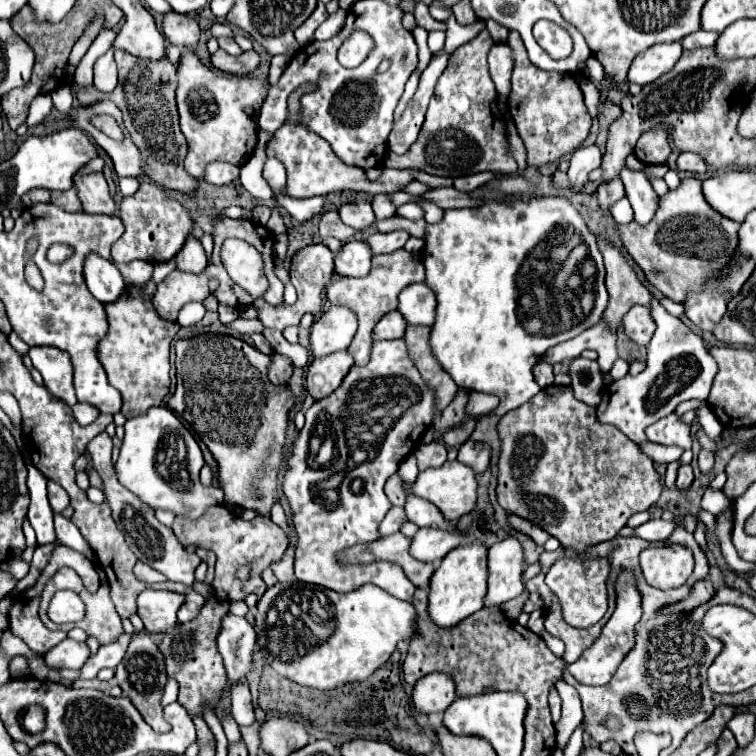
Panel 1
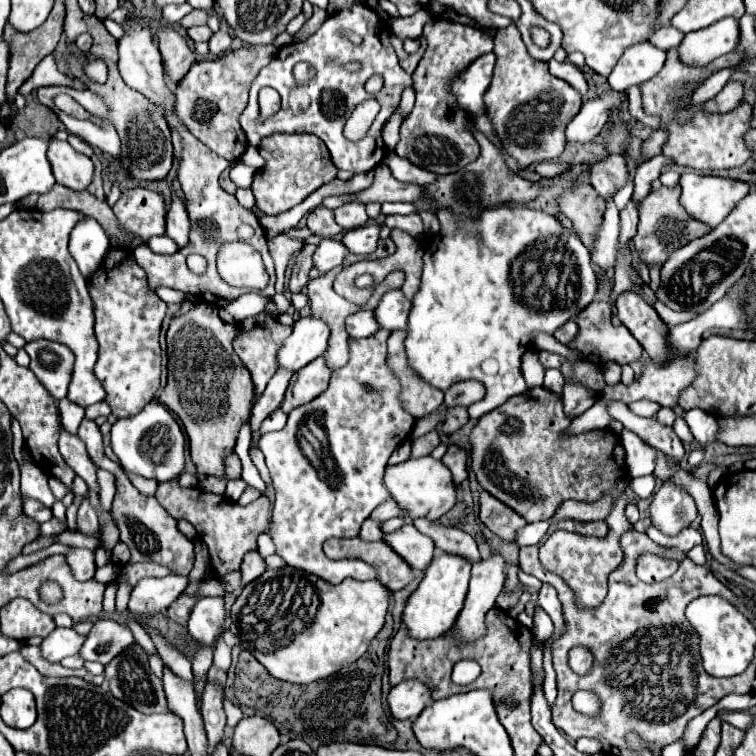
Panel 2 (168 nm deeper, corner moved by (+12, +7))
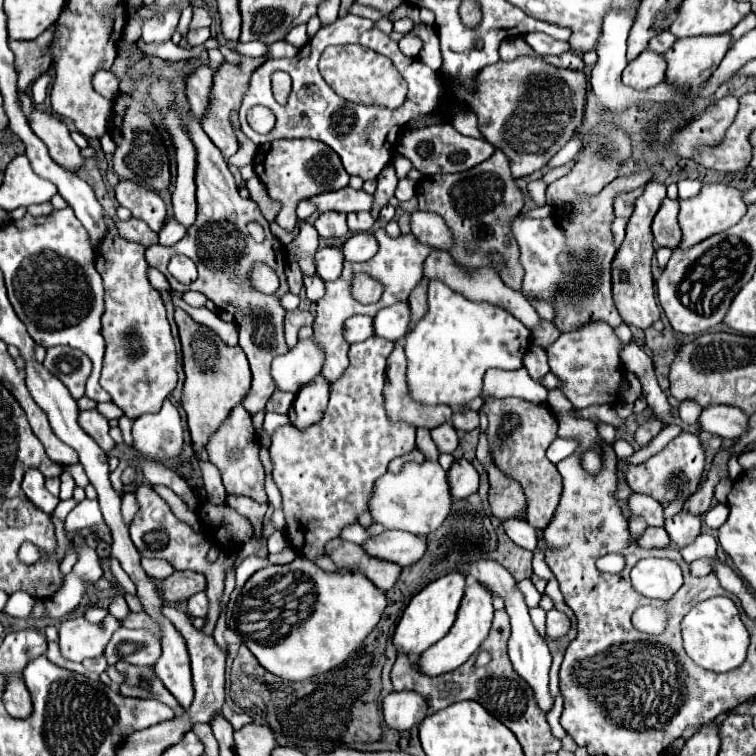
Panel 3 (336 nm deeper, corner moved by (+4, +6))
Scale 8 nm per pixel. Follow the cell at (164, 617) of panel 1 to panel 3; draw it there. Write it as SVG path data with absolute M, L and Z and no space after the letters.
M174 571L168 579L162 581L162 597L166 603L186 601L190 595L206 589L206 577L194 571Z

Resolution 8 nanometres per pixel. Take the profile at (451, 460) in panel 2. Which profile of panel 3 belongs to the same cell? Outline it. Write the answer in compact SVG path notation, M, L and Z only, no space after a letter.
M466 459L454 461L446 475L452 499L466 499L478 491L478 473Z

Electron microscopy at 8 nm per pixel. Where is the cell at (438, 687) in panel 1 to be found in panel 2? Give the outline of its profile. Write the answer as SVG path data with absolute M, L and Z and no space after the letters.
M408 678L394 686L388 694L388 706L398 720L416 720L420 712L432 702L432 690L416 678Z

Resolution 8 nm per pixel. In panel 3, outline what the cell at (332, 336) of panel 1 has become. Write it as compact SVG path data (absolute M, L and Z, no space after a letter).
M314 339L298 341L294 349L272 361L272 379L276 389L298 393L308 381L320 375L324 353Z

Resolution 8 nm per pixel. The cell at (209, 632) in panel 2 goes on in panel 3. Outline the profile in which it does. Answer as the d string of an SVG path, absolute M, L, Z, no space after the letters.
M196 593L196 595L192 595L192 597L186 601L186 611L188 611L192 617L206 617L206 613L208 613L206 593Z

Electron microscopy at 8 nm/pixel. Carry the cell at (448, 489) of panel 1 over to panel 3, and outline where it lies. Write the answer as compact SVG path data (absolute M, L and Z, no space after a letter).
M408 463L400 473L386 473L374 483L372 497L368 501L368 513L374 523L384 525L384 529L400 529L412 535L428 535L436 531L446 519L452 505L452 495L448 493L446 471L440 463Z

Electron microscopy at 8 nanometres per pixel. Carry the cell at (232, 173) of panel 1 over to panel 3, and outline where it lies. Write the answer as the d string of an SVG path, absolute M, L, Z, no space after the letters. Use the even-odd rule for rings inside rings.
M190 119L188 135L192 137L192 143L198 151L198 169L196 169L196 197L198 197L198 219L192 227L188 227L188 235L180 239L172 247L164 245L152 245L146 249L146 261L148 265L160 269L170 287L174 291L200 291L208 299L212 299L222 311L228 311L234 315L236 325L240 327L240 347L244 349L250 371L252 371L252 383L248 393L244 395L242 407L254 415L258 411L264 411L266 401L274 393L276 385L270 377L270 363L274 357L284 355L288 351L288 345L284 341L284 307L280 303L282 295L288 293L288 283L284 275L286 265L286 247L270 233L266 219L260 215L258 207L242 199L238 195L238 187L234 183L234 175L230 173L222 153L216 149L216 145L208 139L204 129L196 119ZM172 255L186 255L198 265L198 279L190 285L178 283L168 273L168 263ZM256 263L266 263L270 269L276 271L280 277L280 287L272 295L264 295L252 287L252 281L248 281L248 273Z

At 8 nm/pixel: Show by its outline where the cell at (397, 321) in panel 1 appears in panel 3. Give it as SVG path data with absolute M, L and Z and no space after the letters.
M350 317L344 323L344 339L352 343L360 343L368 337L372 337L372 317Z

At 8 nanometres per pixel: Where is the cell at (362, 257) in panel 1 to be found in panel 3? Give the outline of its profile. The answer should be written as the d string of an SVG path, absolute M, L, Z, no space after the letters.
M324 247L316 253L314 261L316 261L316 273L324 281L332 281L332 279L340 277L340 273L342 273L344 255L340 253L340 247Z

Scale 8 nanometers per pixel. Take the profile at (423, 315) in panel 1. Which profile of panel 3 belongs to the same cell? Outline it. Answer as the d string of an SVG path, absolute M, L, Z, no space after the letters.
M396 303L388 309L382 309L374 317L374 335L388 341L398 341L406 335L408 323L410 323L408 303Z

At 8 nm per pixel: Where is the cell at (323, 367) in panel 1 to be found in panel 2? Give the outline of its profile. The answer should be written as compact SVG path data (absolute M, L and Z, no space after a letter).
M324 356L312 360L308 368L300 368L300 372L296 372L290 380L282 410L290 412L292 408L298 408L314 400L318 394L322 394L328 388L330 376L332 376L332 370L328 368Z

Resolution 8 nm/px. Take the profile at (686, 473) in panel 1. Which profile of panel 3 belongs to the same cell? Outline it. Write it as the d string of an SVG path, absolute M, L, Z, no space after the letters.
M676 513L672 519L666 519L666 533L676 543L676 547L686 547L694 543L694 539L700 535L700 515L690 513Z

